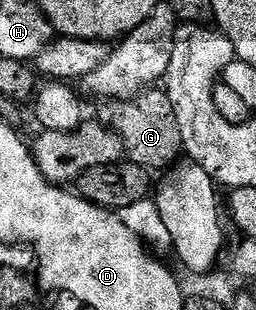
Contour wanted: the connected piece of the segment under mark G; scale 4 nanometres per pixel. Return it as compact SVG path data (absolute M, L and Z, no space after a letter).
M160 88L147 89L128 100L105 101L99 108L99 123L114 130L122 142L127 159L149 172L169 169L183 153L183 139L174 107L166 92Z

